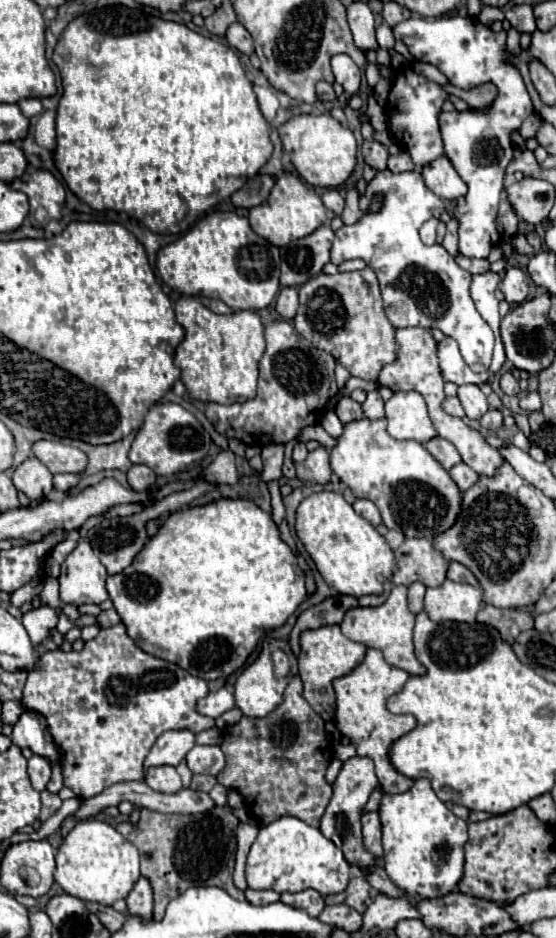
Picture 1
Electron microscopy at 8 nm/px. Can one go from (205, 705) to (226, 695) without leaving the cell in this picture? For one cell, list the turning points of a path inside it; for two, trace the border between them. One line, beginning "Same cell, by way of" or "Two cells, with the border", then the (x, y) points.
Same cell, by way of (217, 711)

